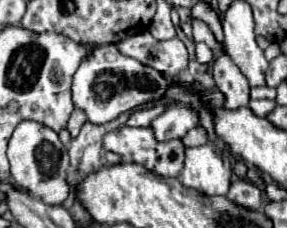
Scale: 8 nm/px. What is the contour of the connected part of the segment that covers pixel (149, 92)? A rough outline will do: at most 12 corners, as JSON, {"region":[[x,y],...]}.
{"region":[[99,46],[73,76],[73,102],[105,124],[165,94],[157,70]]}

